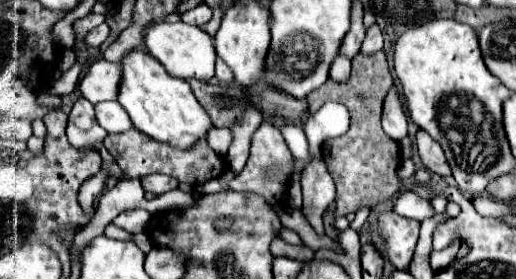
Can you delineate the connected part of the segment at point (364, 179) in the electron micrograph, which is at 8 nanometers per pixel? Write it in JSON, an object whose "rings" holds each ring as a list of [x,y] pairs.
{"rings":[[[383,51],[373,55],[357,53],[353,57],[353,71],[345,83],[329,81],[317,93],[307,97],[309,111],[315,113],[325,101],[339,101],[351,113],[351,127],[345,135],[337,139],[329,139],[323,145],[323,161],[335,181],[335,217],[346,216],[359,211],[361,207],[373,209],[381,201],[395,197],[401,191],[401,179],[397,175],[397,167],[401,165],[399,143],[391,141],[381,129],[381,105],[385,91],[393,85],[387,57]]]}

